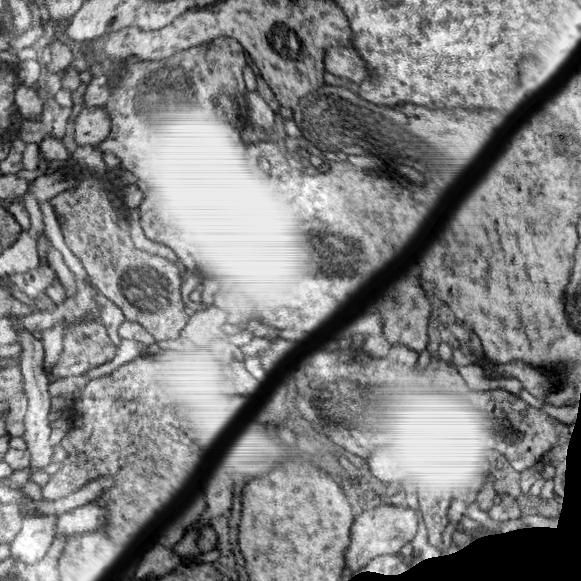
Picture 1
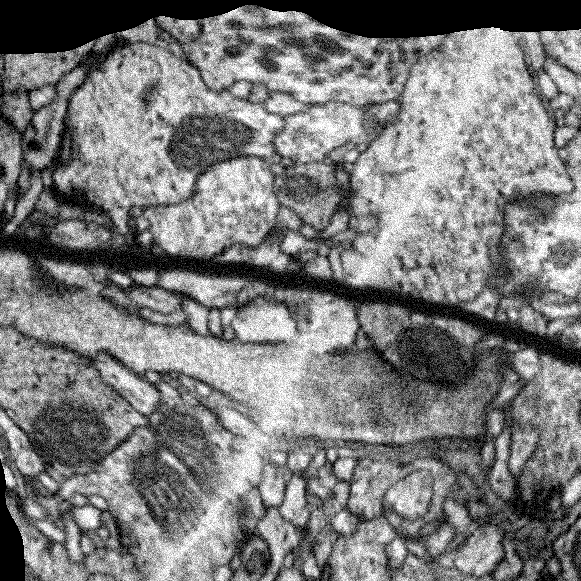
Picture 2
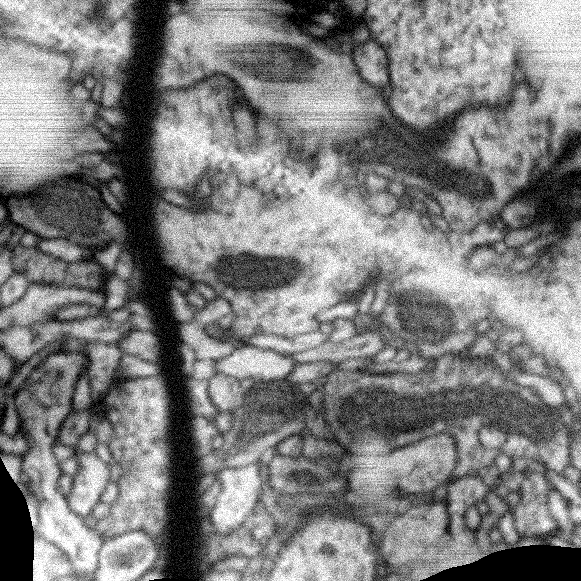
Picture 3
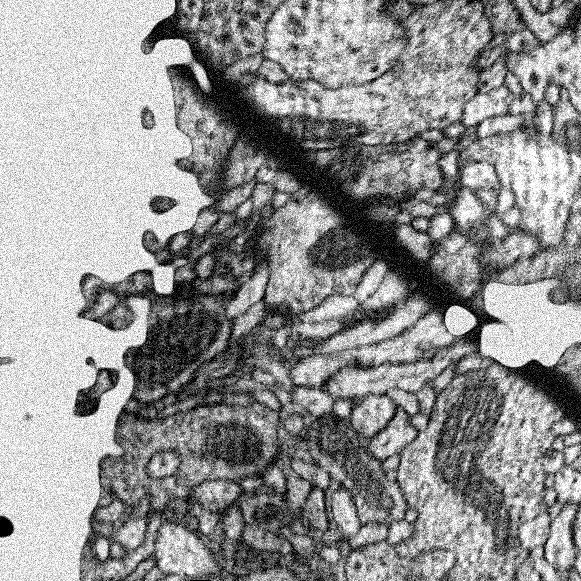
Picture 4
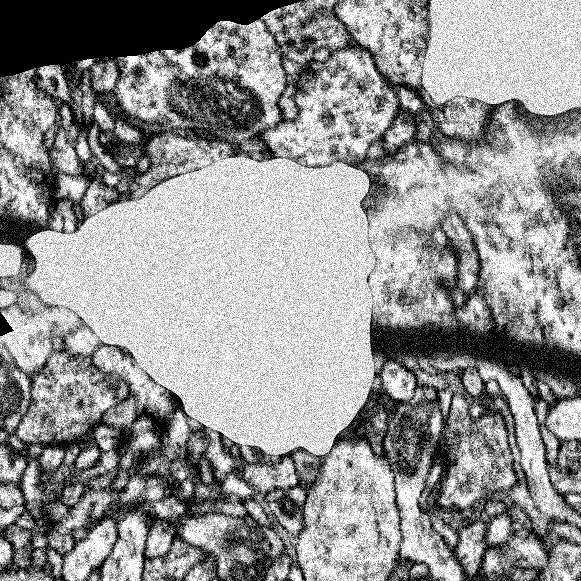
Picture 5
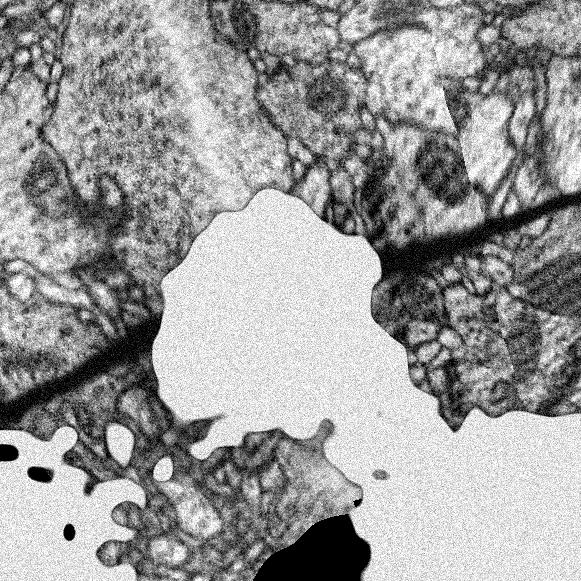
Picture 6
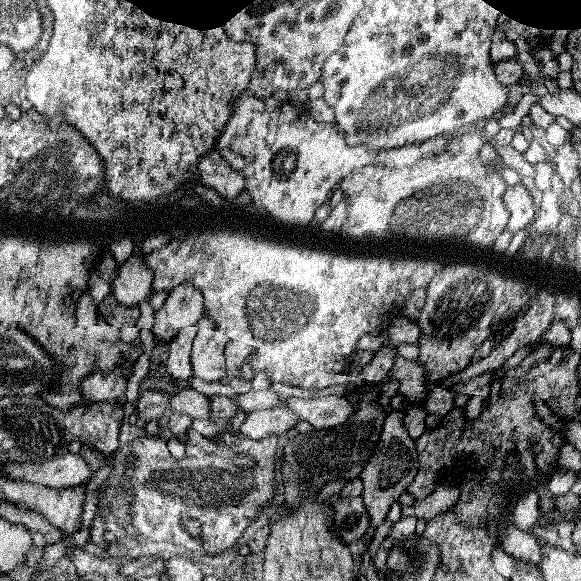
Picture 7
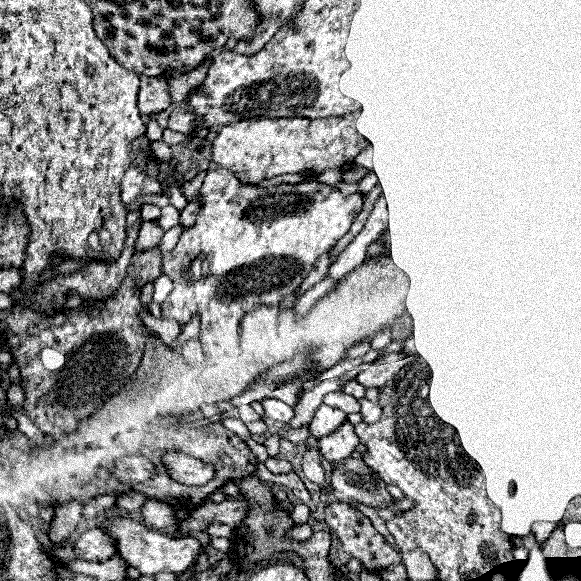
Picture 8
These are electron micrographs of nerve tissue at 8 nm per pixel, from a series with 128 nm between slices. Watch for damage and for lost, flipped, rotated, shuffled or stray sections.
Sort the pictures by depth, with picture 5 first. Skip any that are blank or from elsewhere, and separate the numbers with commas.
5, 7, 1, 3, 4, 8, 2, 6

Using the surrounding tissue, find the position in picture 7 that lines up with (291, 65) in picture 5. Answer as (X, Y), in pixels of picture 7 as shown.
(308, 90)

